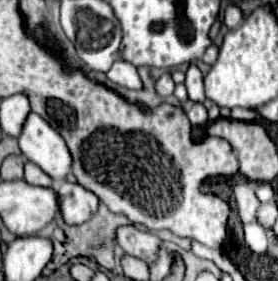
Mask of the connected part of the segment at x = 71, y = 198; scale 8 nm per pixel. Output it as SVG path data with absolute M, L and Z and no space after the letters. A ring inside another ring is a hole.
M65 181L55 189L59 195L59 207L61 207L61 215L65 223L79 225L89 221L97 213L97 207L99 207L97 195L83 189L79 183Z

